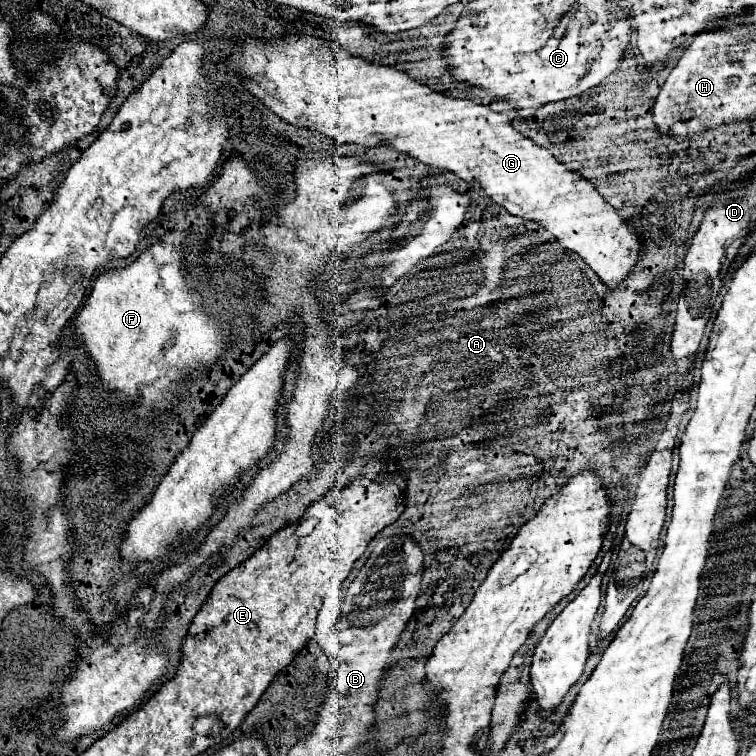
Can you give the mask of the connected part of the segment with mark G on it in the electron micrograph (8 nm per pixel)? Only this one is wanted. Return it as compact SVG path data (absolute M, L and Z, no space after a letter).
M291 36L277 42L247 40L237 52L231 54L229 62L219 64L219 70L235 70L237 74L245 76L247 90L261 98L269 110L293 126L323 132L337 144L355 142L361 146L377 146L387 142L399 154L411 154L423 164L449 170L455 176L467 180L471 186L479 184L479 188L509 214L543 224L567 250L577 252L611 288L615 288L617 282L629 274L633 262L637 260L641 244L639 234L625 224L623 214L609 206L589 180L581 184L581 178L557 162L547 148L537 146L533 140L517 132L505 114L491 112L471 98L453 98L449 94L435 92L411 80L397 68L367 64L361 58L345 52L337 42L319 40L313 36Z

